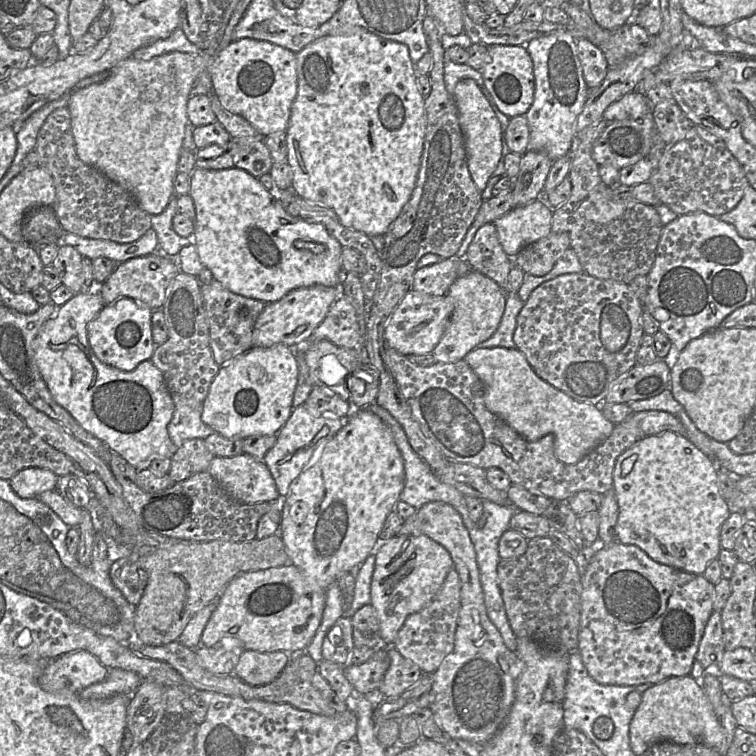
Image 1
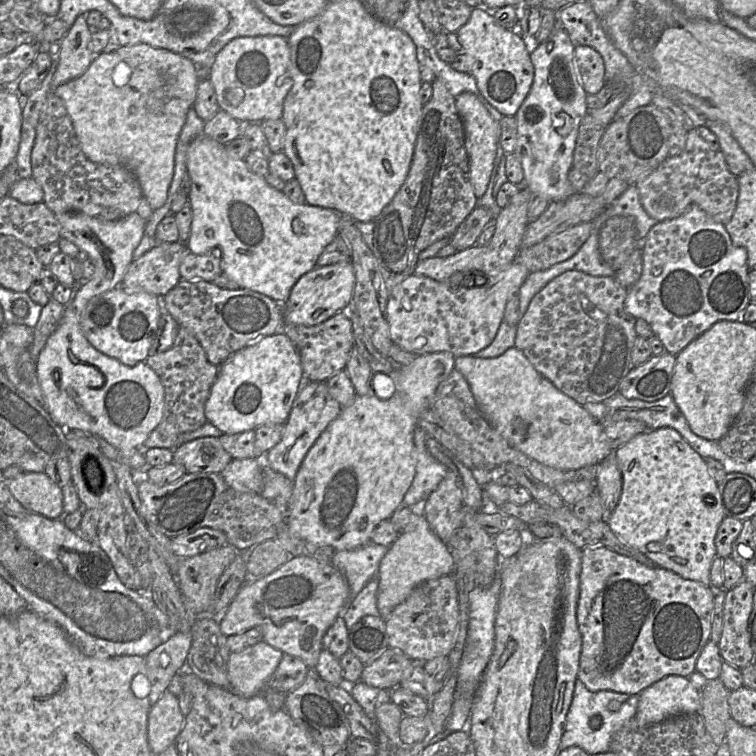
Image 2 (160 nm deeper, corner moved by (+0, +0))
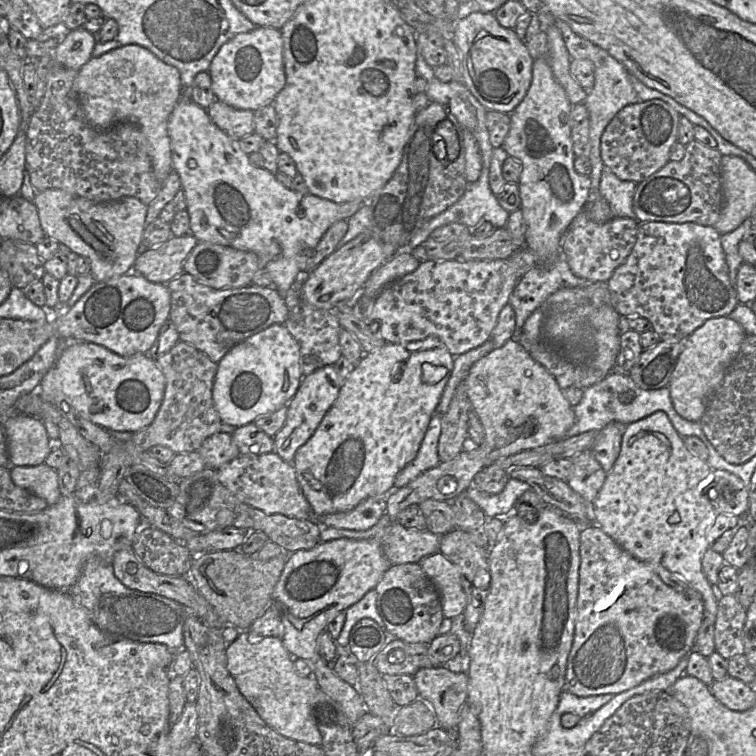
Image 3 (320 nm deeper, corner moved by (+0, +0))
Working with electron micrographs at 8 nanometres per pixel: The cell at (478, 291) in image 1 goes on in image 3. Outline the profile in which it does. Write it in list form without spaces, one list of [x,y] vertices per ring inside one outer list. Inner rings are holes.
[[[393,343],[363,355],[343,382],[337,400],[312,437],[297,450],[292,462],[302,492],[316,516],[350,511],[369,497],[387,496],[395,489],[397,475],[420,449],[453,371],[454,358],[445,345],[410,351]]]

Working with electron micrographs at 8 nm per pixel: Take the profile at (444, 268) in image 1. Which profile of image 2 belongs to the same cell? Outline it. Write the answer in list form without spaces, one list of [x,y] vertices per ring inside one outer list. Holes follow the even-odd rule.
[[[521,185],[519,191],[511,198],[509,204],[495,218],[495,232],[487,245],[482,247],[473,245],[463,251],[457,251],[448,257],[435,256],[418,261],[414,274],[432,278],[451,288],[459,288],[463,275],[467,272],[480,271],[487,277],[498,275],[515,261],[520,251],[521,240],[529,223],[527,211],[532,197],[531,192],[524,185]]]

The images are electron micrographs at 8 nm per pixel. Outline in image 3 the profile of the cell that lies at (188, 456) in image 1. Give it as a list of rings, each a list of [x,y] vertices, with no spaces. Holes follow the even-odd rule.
[[[216,432],[208,437],[198,449],[206,468],[218,470],[224,464],[240,455],[232,436],[224,432]]]

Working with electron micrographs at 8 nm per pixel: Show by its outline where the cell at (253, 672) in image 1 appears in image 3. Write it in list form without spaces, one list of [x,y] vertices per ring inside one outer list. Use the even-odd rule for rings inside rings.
[[[240,630],[236,640],[226,647],[227,670],[239,692],[265,724],[278,734],[299,742],[321,746],[322,736],[312,706],[319,690],[313,675],[300,676],[293,658],[281,638],[253,639],[248,630]]]

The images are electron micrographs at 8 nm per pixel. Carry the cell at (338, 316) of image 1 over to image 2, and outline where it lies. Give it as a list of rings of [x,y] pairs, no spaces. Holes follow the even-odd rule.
[[[341,311],[314,326],[297,326],[297,346],[305,382],[326,382],[330,377],[344,371],[354,347],[352,323],[347,311]]]

